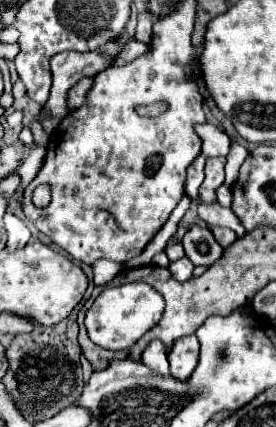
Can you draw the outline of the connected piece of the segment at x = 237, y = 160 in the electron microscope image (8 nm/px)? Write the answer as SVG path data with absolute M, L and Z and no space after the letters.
M234 142L230 148L230 154L226 156L226 160L228 160L226 162L226 184L228 186L232 186L236 182L238 170L240 170L242 162L246 160L246 156L248 156L248 150L244 146L240 146L238 142Z

